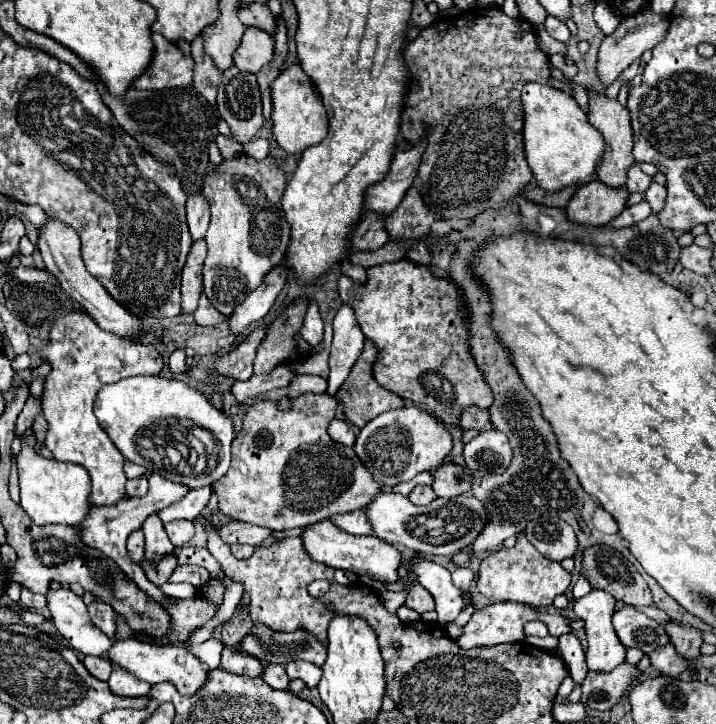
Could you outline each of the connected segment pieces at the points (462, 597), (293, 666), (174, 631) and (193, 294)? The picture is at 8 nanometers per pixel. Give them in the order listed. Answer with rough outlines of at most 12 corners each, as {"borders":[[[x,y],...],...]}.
{"borders":[[[416,557],[418,583],[434,597],[438,623],[456,619],[474,599],[450,571]],[[308,661],[286,665],[290,679],[302,679],[308,687],[320,683],[322,669]],[[202,593],[192,599],[168,597],[168,643],[184,643],[216,613]],[[206,241],[192,243],[182,271],[182,309],[194,313],[202,293]]]}

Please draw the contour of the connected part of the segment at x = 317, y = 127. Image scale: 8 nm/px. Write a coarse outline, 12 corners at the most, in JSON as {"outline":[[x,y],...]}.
{"outline":[[300,65],[272,83],[272,137],[288,155],[328,135]]}

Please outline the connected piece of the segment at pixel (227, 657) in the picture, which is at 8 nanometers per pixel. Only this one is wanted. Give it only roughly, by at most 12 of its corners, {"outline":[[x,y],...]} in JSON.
{"outline":[[222,651],[220,667],[234,675],[262,677],[264,665],[242,651]]}

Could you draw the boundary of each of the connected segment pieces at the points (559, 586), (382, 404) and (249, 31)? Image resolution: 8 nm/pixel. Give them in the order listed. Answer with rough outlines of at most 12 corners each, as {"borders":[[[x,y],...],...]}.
{"borders":[[[524,533],[482,559],[490,601],[548,607],[570,585]],[[370,339],[334,395],[358,429],[390,411],[390,391],[376,385],[378,349]],[[246,27],[234,65],[258,73],[274,55],[274,39]]]}

